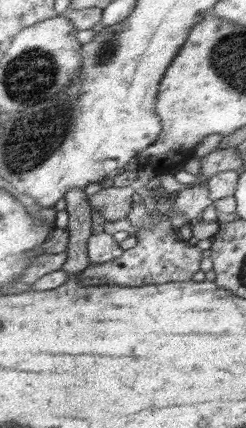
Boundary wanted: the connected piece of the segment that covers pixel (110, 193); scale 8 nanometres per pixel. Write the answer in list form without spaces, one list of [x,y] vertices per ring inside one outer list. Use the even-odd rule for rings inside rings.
[[[107,187],[88,197],[89,203],[106,221],[123,219],[131,211],[137,197],[133,187]]]

